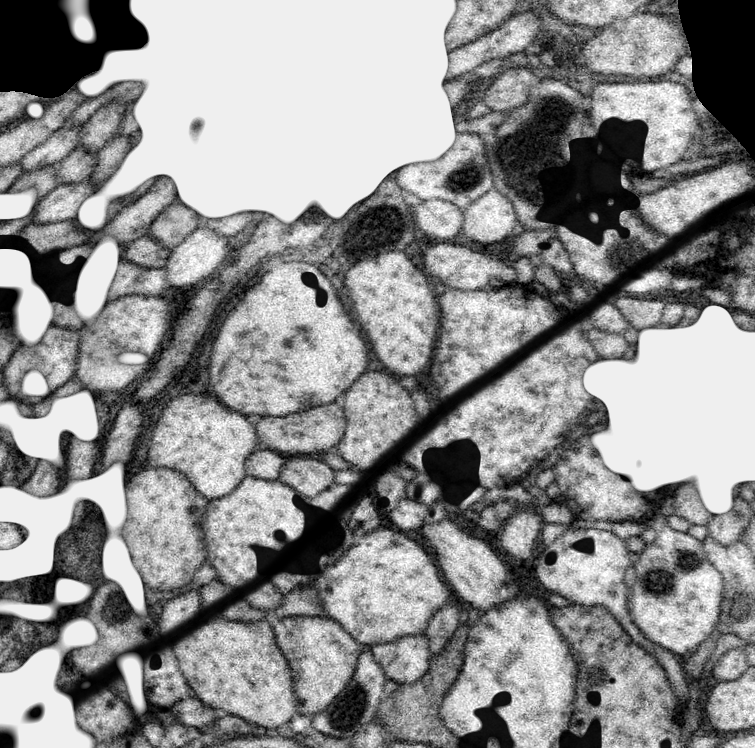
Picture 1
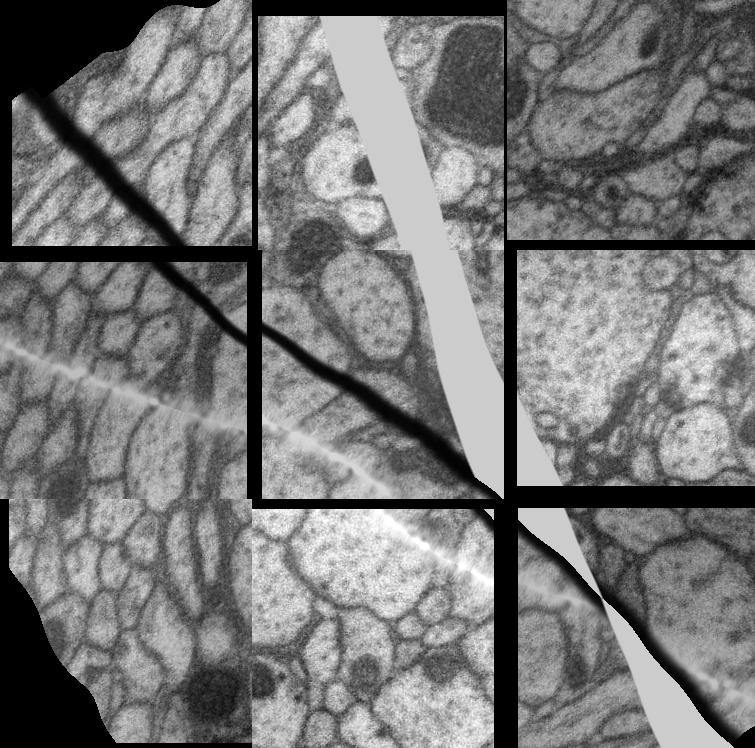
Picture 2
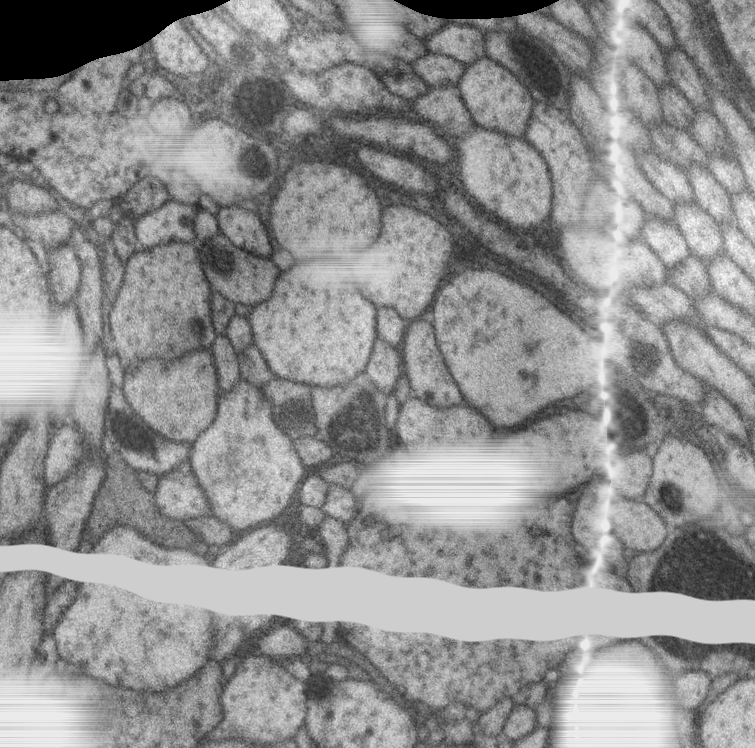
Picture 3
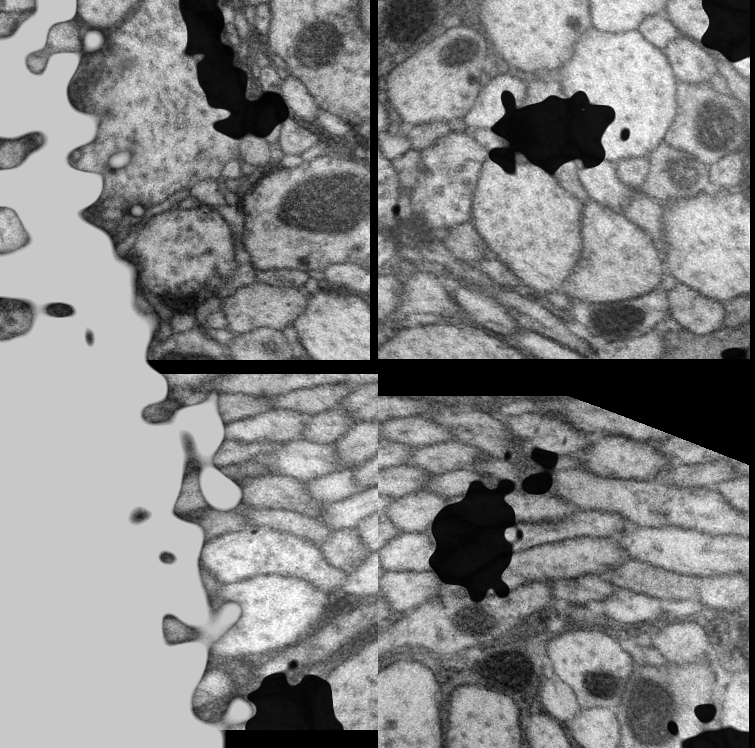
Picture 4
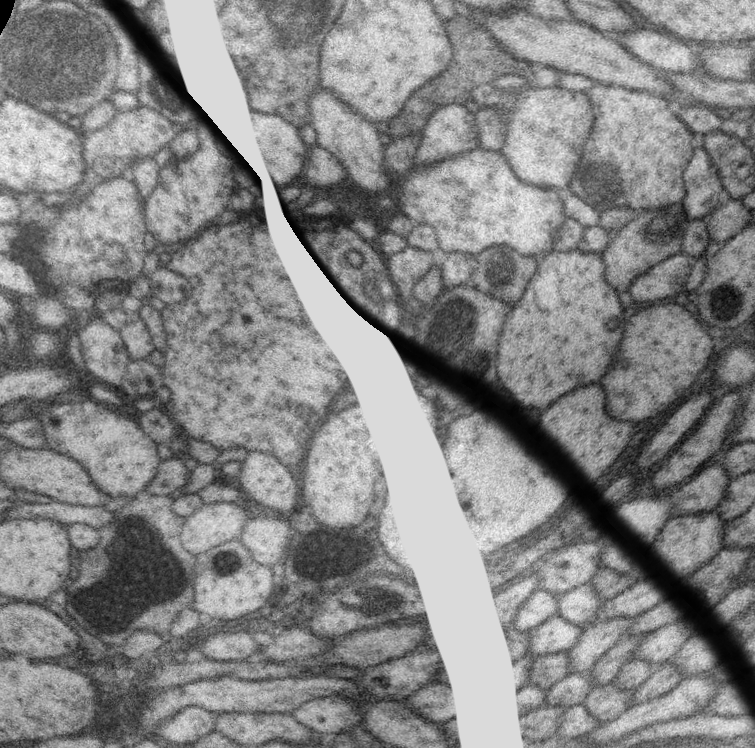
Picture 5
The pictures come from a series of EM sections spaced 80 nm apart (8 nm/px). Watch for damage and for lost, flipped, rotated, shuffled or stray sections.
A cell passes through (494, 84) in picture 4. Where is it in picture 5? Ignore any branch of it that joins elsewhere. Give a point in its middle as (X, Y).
(668, 279)

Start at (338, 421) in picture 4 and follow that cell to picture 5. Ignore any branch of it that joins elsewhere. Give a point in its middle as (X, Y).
(631, 675)

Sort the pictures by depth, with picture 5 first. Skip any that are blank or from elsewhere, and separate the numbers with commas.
5, 2, 3, 1, 4

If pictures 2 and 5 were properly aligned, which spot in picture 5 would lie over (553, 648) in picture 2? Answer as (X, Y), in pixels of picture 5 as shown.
(529, 128)

